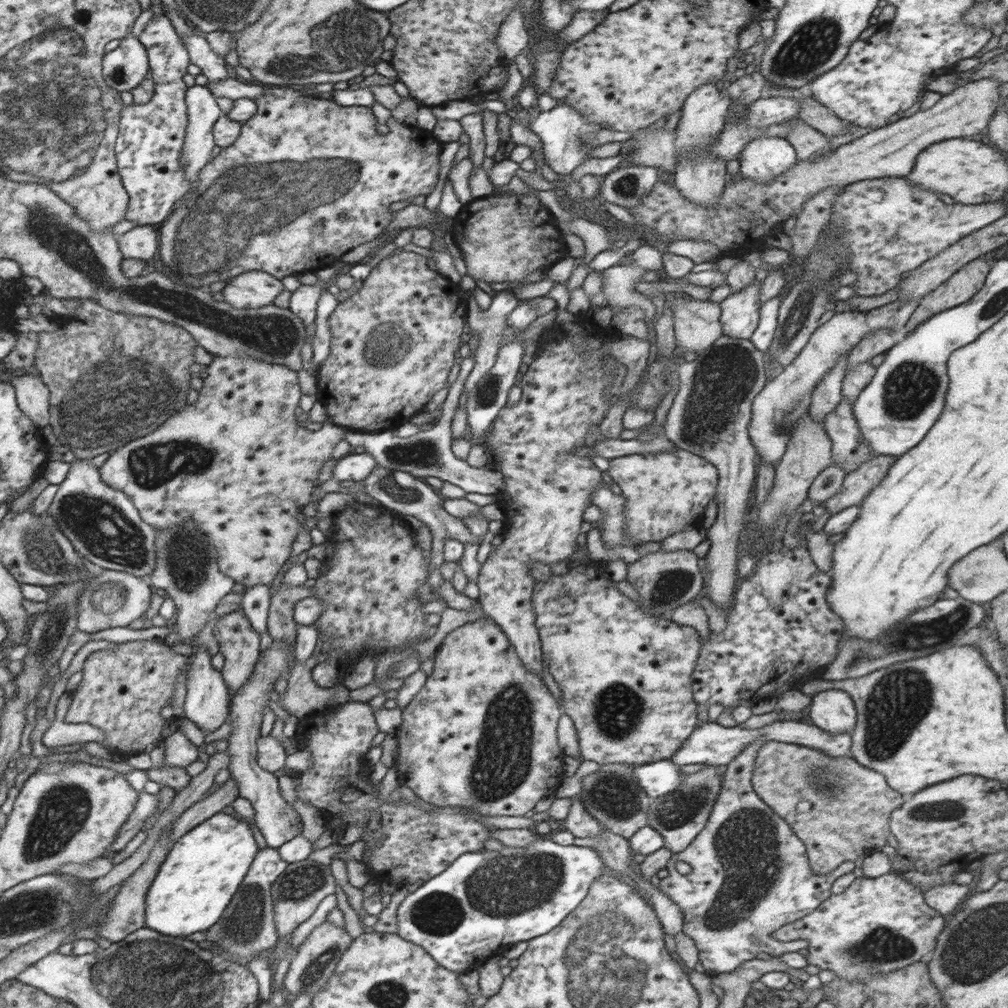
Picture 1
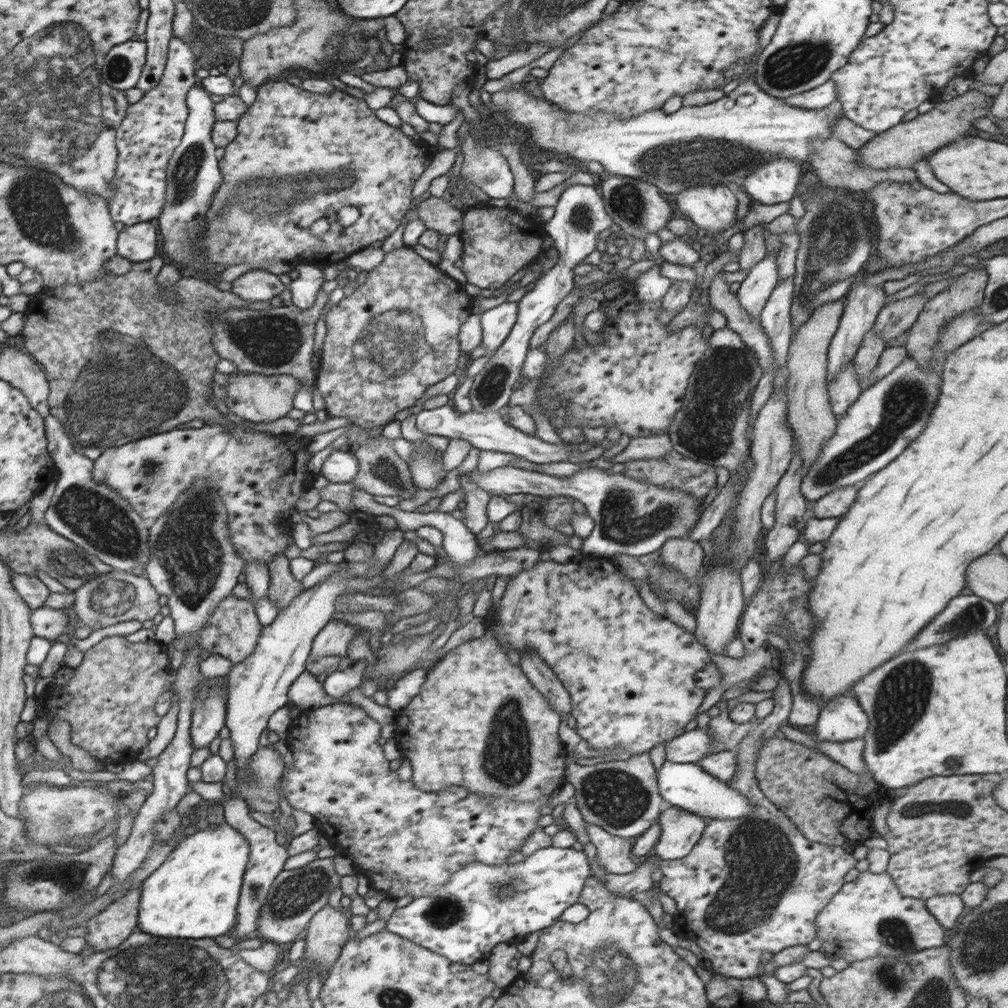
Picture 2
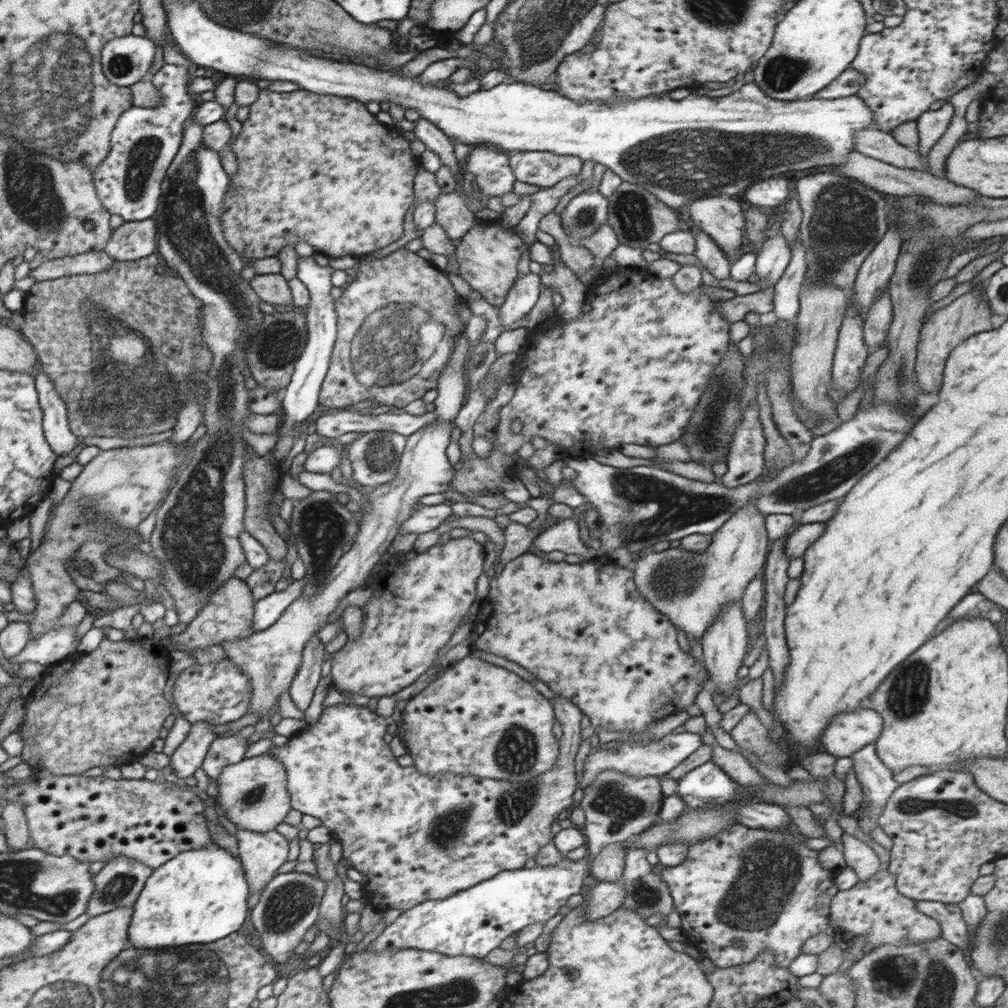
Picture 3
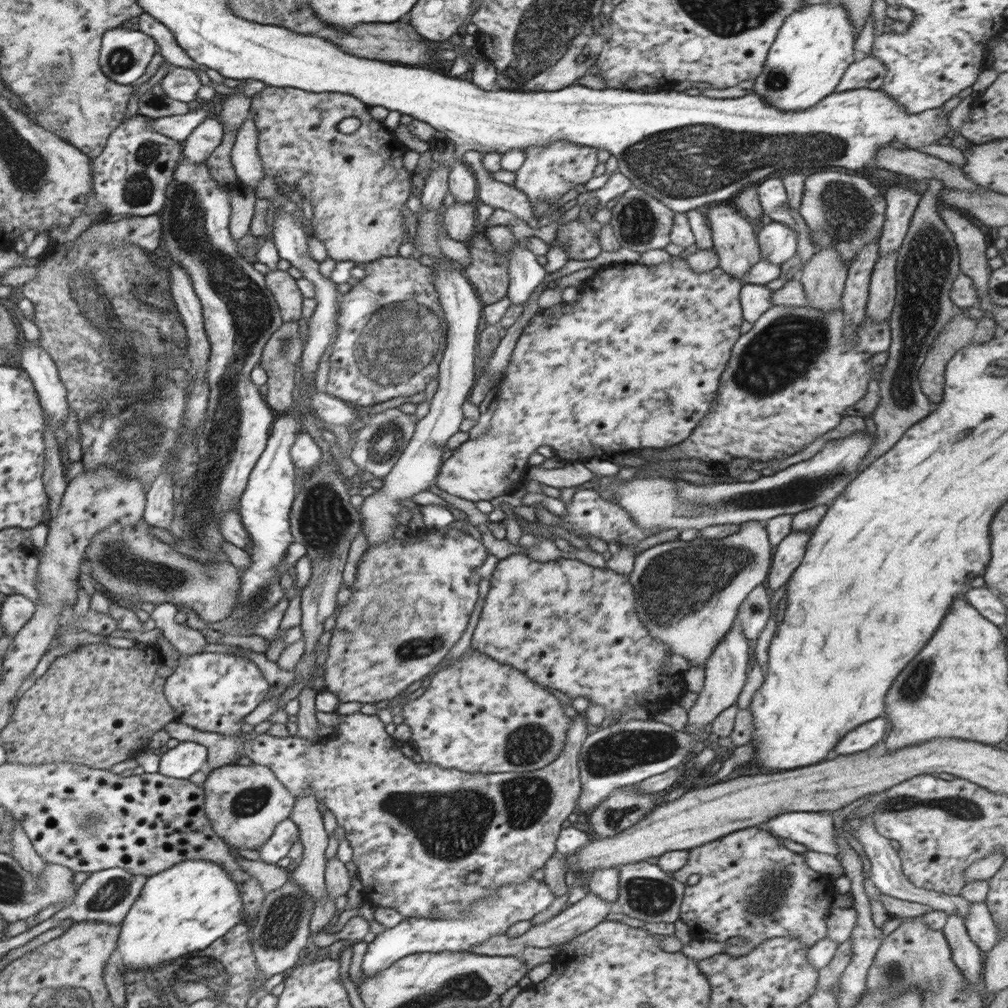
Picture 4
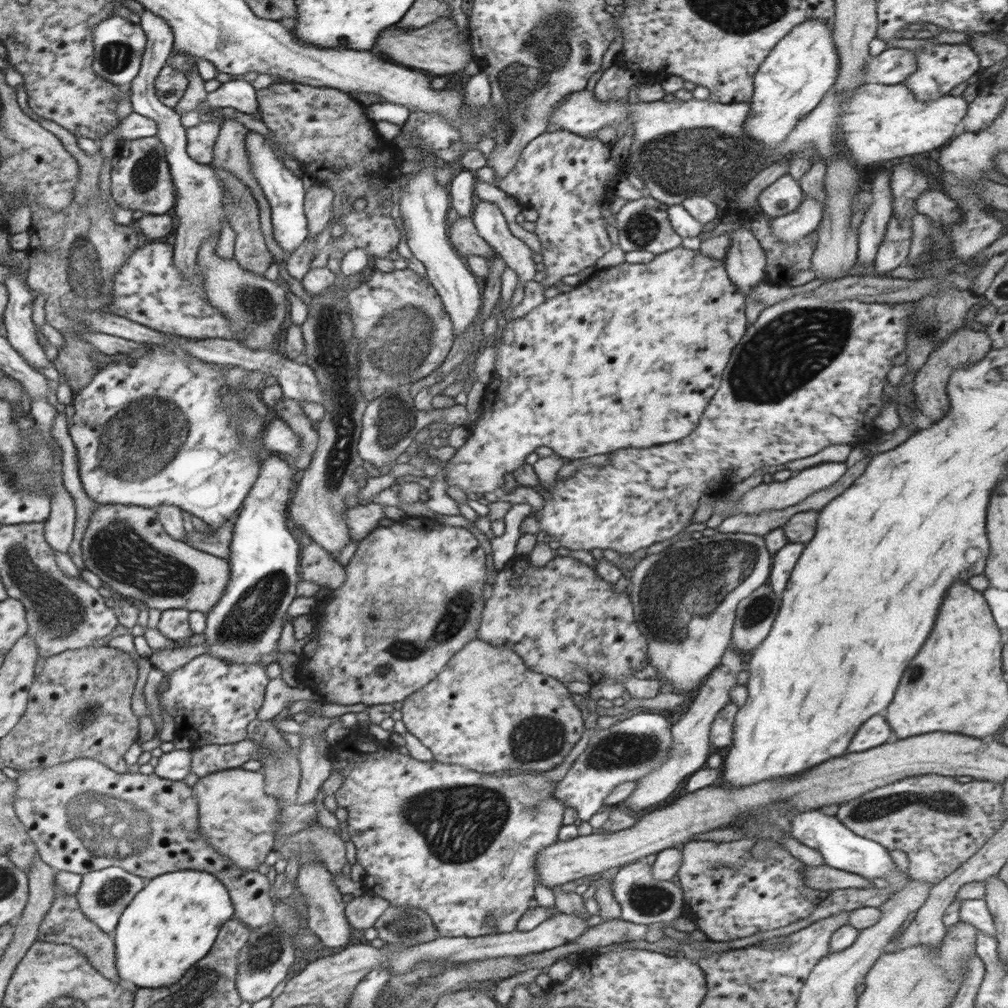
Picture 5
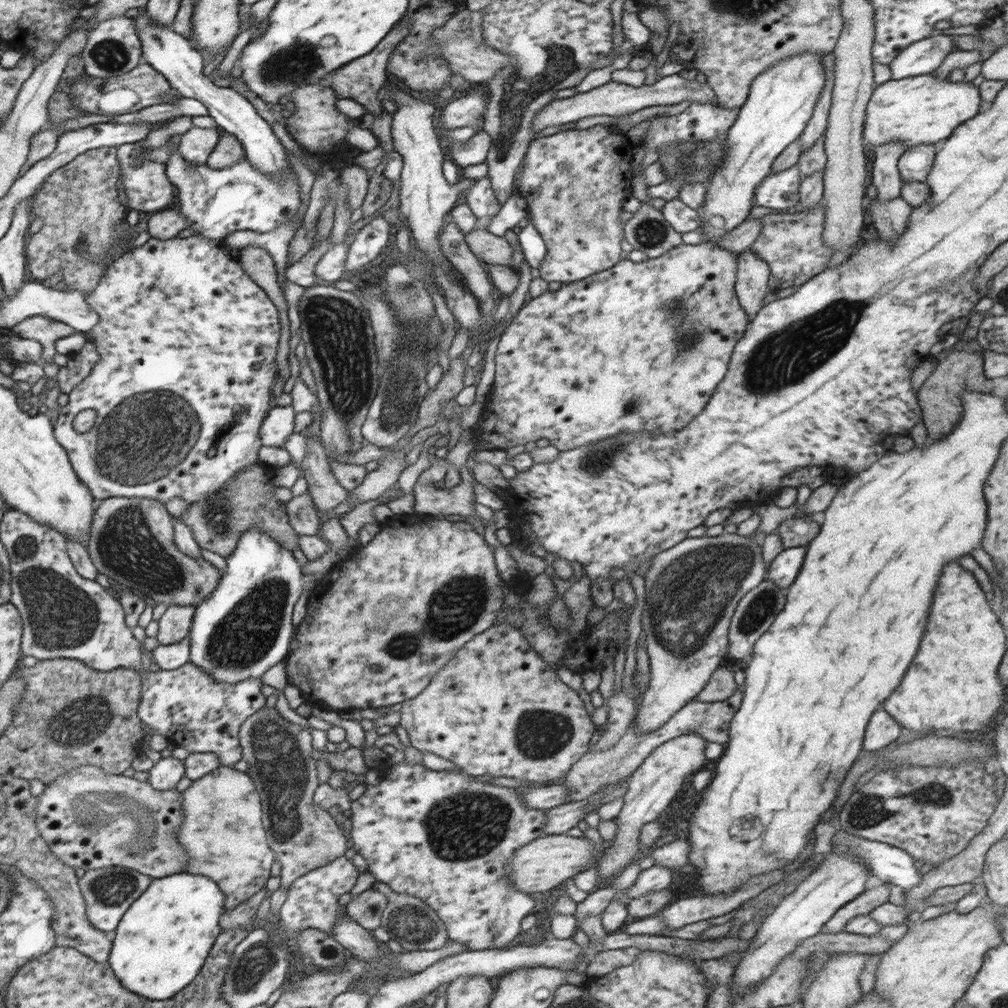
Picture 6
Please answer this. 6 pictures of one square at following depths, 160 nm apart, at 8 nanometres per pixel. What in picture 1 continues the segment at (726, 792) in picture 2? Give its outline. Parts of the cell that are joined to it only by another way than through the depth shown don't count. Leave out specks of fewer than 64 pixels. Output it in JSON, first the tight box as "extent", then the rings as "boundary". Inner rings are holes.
{"extent":[633,759,684,799],"boundary":[[[670,759],[636,765],[633,768],[633,775],[644,789],[644,793],[652,799],[674,794],[684,776]]]}

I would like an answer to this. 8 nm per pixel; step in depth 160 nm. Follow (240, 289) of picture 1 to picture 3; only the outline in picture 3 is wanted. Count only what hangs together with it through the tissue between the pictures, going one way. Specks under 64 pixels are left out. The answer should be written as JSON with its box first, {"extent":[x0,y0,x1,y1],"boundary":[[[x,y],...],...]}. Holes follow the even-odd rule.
{"extent":[251,273,293,305],"boundary":[[[280,273],[256,275],[251,279],[251,287],[262,301],[275,305],[290,305],[293,302],[289,283]]]}

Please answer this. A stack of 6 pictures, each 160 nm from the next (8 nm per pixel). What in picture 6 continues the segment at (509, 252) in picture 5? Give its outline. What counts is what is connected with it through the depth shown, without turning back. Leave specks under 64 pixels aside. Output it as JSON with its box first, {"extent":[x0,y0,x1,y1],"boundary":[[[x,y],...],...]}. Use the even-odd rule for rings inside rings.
{"extent":[464,176,501,222],"boundary":[[[488,176],[474,181],[474,186],[464,190],[466,192],[466,204],[474,213],[476,219],[486,218],[486,222],[488,222],[498,215],[501,206],[496,200]]]}

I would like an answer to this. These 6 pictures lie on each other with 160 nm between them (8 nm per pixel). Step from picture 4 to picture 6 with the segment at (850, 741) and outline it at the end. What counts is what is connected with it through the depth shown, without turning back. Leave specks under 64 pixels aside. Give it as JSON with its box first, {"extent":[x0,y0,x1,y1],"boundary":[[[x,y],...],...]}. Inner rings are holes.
{"extent":[863,710,902,752],"boundary":[[[884,710],[874,712],[872,718],[870,718],[870,724],[866,728],[863,748],[871,752],[879,751],[890,743],[894,743],[901,731],[902,727],[893,720],[890,714],[884,712]]]}

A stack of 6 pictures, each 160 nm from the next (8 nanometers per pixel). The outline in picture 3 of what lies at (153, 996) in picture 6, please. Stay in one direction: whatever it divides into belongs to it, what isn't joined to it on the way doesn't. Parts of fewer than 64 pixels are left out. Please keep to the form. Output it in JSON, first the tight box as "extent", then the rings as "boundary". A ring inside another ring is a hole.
{"extent":[128,845,249,950],"boundary":[[[208,845],[203,849],[187,850],[155,868],[145,882],[142,898],[134,904],[132,925],[129,929],[128,946],[138,950],[160,950],[164,946],[182,946],[182,944],[208,944],[227,938],[237,932],[248,916],[249,886],[241,860],[221,848]]]}

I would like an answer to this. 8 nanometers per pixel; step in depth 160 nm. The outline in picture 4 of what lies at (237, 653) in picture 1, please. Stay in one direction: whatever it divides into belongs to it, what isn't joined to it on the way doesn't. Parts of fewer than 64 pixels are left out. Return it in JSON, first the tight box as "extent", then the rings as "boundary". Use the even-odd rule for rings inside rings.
{"extent":[84,517,241,623],"boundary":[[[144,517],[137,524],[124,524],[115,522],[110,528],[98,533],[91,541],[87,549],[84,561],[90,563],[92,578],[96,580],[100,589],[114,593],[116,595],[136,594],[143,603],[152,603],[154,605],[160,603],[172,603],[190,607],[202,620],[207,623],[214,621],[223,621],[233,613],[234,607],[237,605],[238,595],[241,587],[241,575],[229,560],[225,559],[219,562],[199,562],[184,556],[175,551],[172,544],[159,541],[150,533],[152,528],[147,524]]]}

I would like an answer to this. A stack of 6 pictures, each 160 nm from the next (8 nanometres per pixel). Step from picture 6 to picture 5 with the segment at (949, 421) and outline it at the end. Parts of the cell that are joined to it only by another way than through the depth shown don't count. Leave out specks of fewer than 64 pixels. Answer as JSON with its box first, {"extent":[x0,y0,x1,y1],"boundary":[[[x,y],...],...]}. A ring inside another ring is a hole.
{"extent":[913,329,992,422],"boundary":[[[956,329],[930,353],[928,360],[917,371],[913,383],[913,391],[919,409],[928,417],[929,422],[936,422],[950,410],[950,401],[947,395],[947,384],[950,375],[960,365],[978,362],[981,358],[984,358],[984,355],[990,349],[992,349],[992,341],[984,331],[975,332],[968,329]]]}

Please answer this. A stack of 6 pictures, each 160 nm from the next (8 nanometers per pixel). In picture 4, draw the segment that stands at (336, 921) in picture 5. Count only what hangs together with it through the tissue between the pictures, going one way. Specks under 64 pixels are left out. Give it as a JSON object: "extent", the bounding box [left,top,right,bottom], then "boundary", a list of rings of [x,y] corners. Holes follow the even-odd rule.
{"extent":[290,686,336,933],"boundary":[[[304,686],[296,699],[300,702],[300,710],[296,714],[298,718],[296,736],[308,740],[310,744],[316,744],[323,739],[318,736],[318,725],[320,723],[316,719],[318,711],[316,711],[315,699],[317,694],[317,690],[314,690],[312,686]],[[306,792],[302,797],[296,797],[290,818],[299,828],[298,840],[303,844],[302,861],[290,874],[290,878],[301,886],[310,896],[315,898],[315,907],[309,922],[309,929],[314,933],[324,931],[325,926],[330,922],[336,912],[335,901],[331,899],[330,891],[325,880],[325,866],[327,865],[326,847],[328,846],[328,833],[323,825],[323,816],[318,811],[318,801],[314,792]]]}

